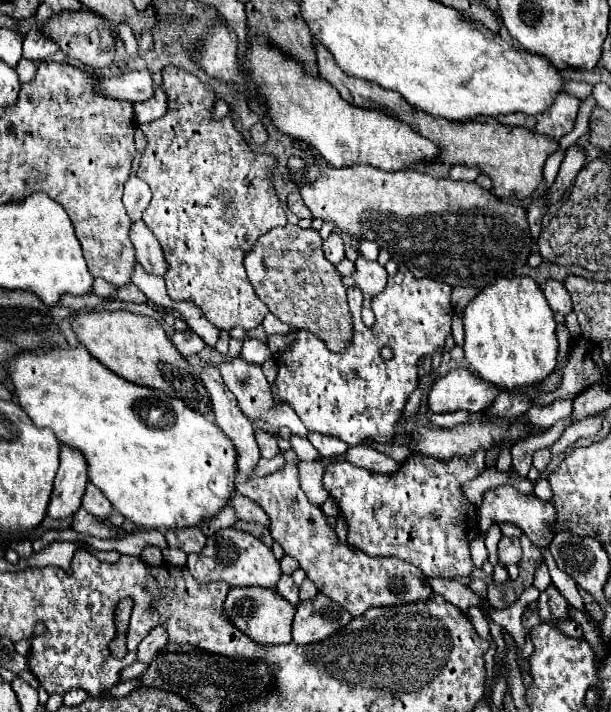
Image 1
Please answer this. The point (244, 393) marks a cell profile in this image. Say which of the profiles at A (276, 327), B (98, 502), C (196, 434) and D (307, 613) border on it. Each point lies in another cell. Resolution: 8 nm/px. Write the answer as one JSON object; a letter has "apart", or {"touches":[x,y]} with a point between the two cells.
{"A":"apart","B":"apart","C":"apart","D":"apart"}

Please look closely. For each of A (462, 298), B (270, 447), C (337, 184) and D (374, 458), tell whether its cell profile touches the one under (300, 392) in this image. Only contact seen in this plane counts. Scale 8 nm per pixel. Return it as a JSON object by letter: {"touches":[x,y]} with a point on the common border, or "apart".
{"A":{"touches":[451,302]},"B":"apart","C":{"touches":[425,277]},"D":{"touches":[357,445]}}

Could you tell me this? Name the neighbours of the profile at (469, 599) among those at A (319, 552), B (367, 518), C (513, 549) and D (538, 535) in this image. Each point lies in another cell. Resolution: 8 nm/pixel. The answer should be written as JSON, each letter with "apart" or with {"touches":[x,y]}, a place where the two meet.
{"A":{"touches":[429,584]},"B":{"touches":[446,578]},"C":"apart","D":"apart"}

